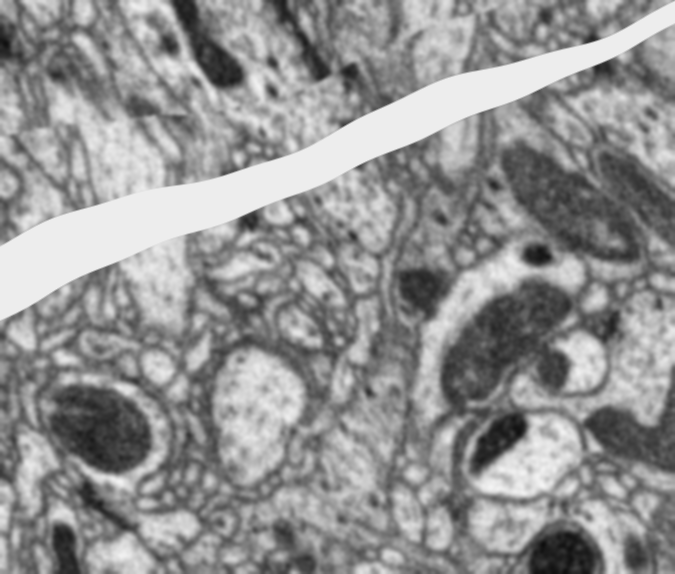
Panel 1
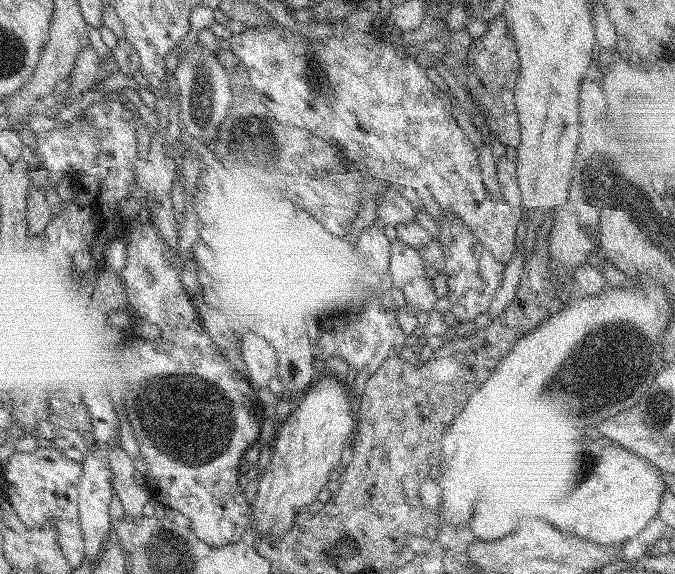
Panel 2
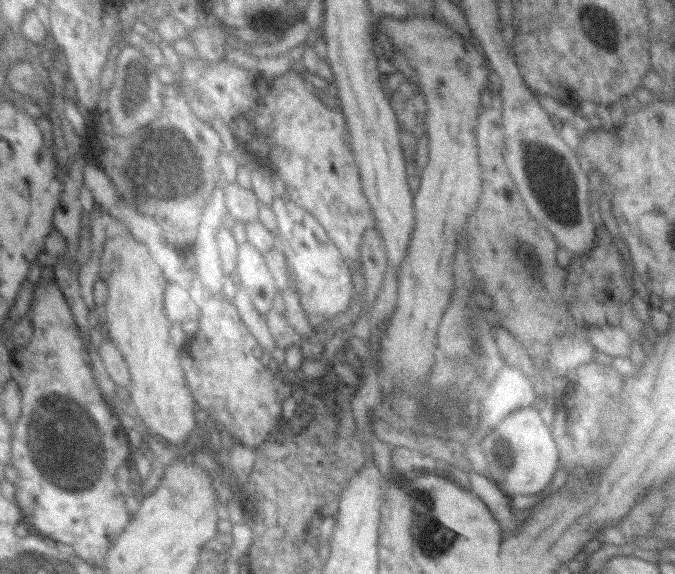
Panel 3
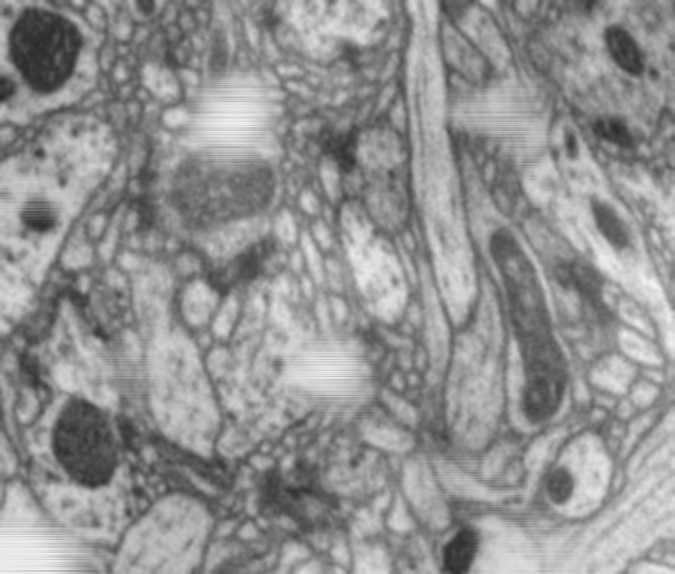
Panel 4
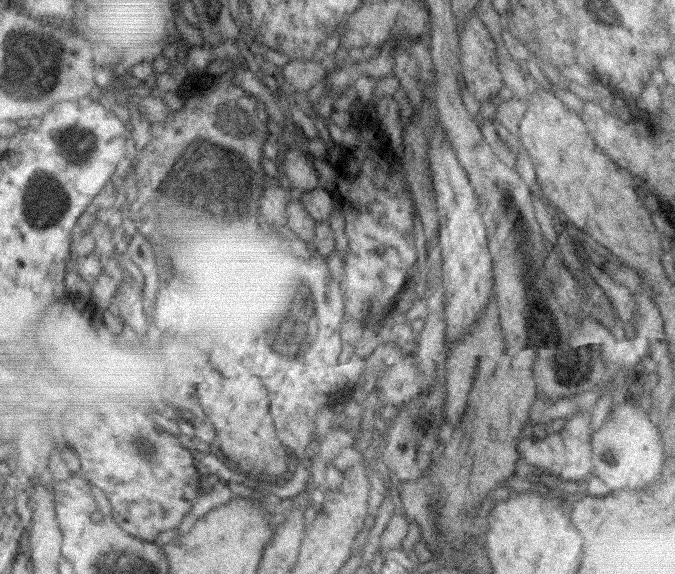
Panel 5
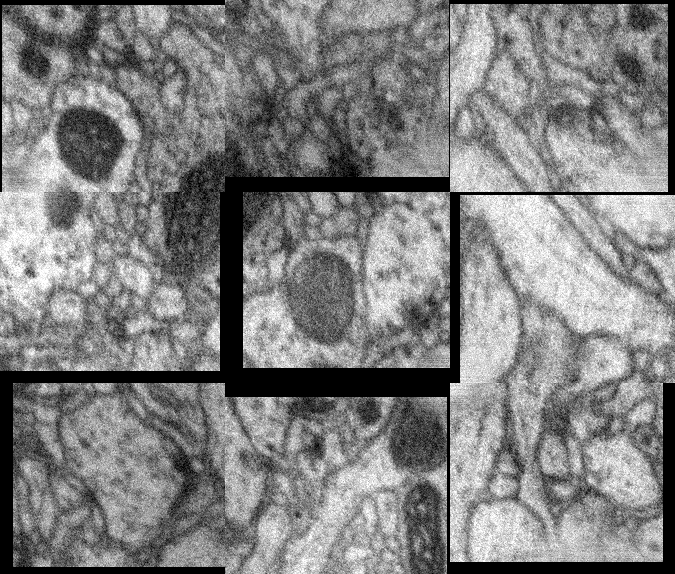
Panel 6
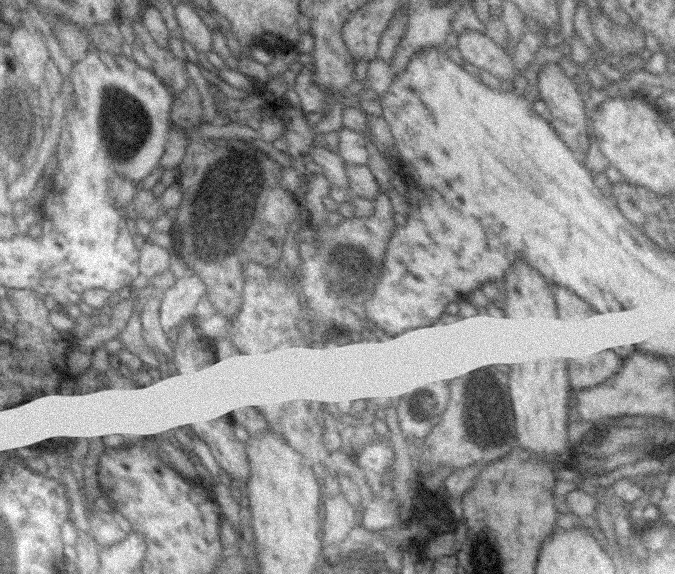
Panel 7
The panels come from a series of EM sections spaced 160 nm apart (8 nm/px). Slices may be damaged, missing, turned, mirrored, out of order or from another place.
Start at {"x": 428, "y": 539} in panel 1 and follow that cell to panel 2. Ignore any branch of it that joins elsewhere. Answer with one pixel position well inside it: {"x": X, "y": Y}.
{"x": 493, "y": 518}

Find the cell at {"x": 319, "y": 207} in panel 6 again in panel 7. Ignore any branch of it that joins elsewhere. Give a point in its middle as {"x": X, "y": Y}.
{"x": 323, "y": 157}

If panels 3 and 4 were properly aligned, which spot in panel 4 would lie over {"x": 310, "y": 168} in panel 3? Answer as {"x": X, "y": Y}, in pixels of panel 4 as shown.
{"x": 373, "y": 186}

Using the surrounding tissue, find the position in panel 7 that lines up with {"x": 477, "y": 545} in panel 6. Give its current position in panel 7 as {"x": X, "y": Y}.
{"x": 545, "y": 563}

